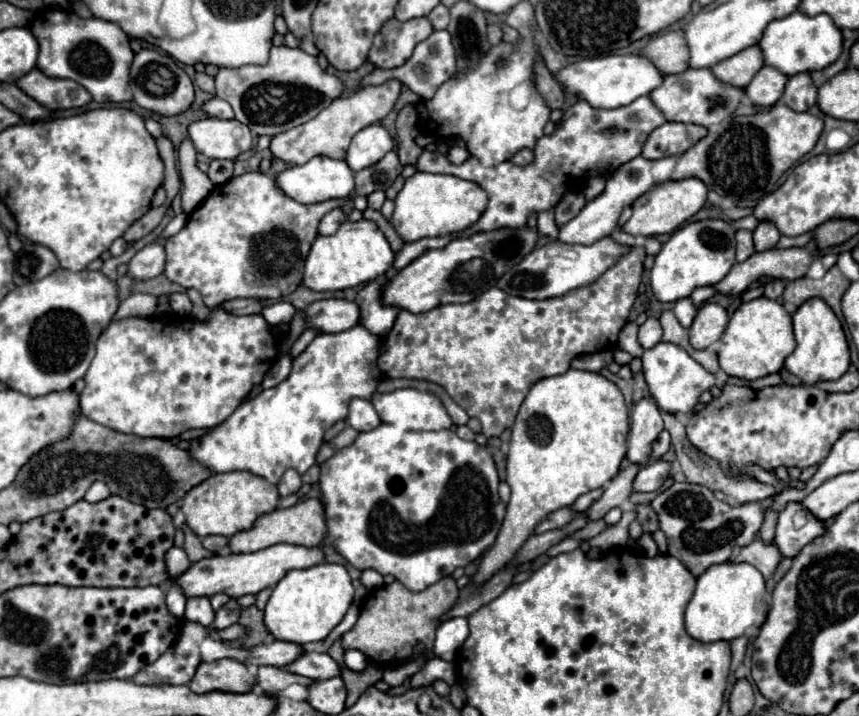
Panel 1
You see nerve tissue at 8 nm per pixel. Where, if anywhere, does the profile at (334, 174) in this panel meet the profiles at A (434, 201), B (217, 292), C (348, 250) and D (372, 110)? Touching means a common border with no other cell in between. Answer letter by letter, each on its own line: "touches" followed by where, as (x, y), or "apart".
A: apart
B: touches (299, 201)
C: apart
D: touches (317, 155)

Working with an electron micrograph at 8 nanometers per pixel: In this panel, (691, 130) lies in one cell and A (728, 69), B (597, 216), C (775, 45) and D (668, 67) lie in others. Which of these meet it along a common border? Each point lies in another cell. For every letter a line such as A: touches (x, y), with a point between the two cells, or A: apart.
A: apart
B: touches (646, 158)
C: apart
D: apart

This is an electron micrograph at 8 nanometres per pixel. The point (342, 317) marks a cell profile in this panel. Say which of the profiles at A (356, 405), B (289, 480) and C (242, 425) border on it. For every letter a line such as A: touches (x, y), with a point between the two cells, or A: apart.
A: apart
B: apart
C: touches (340, 331)

